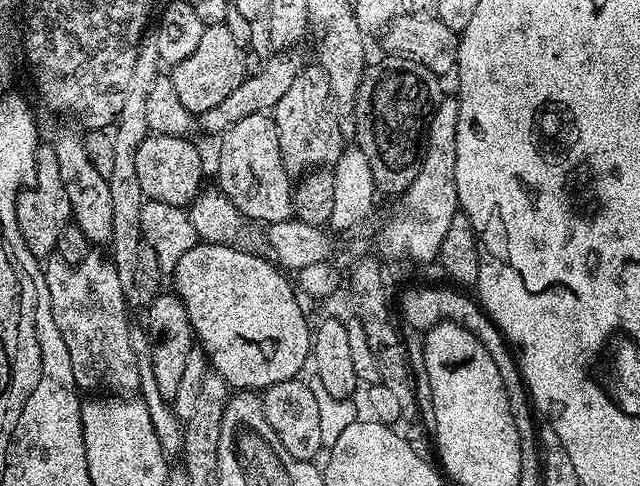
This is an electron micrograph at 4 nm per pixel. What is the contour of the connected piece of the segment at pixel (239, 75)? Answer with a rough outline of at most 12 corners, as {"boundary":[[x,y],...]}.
{"boundary":[[208,25],[170,71],[198,117],[246,78],[227,25]]}

